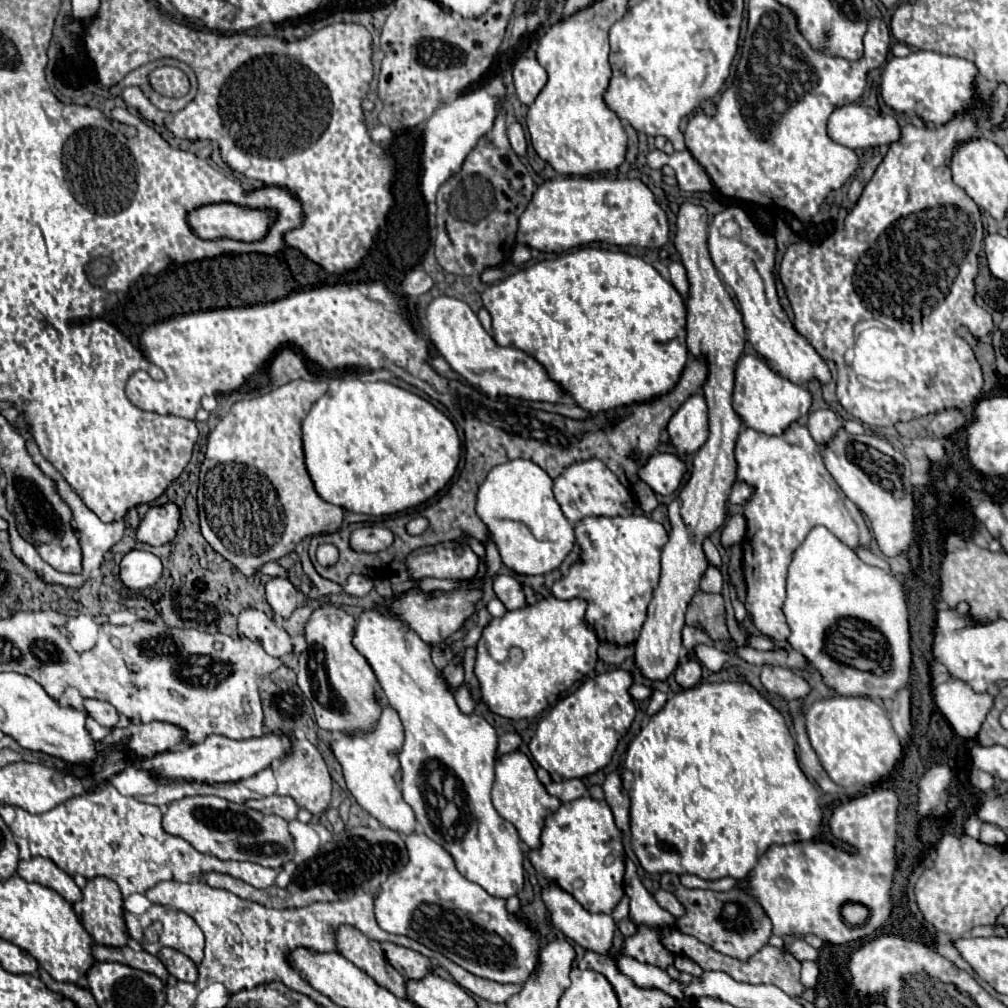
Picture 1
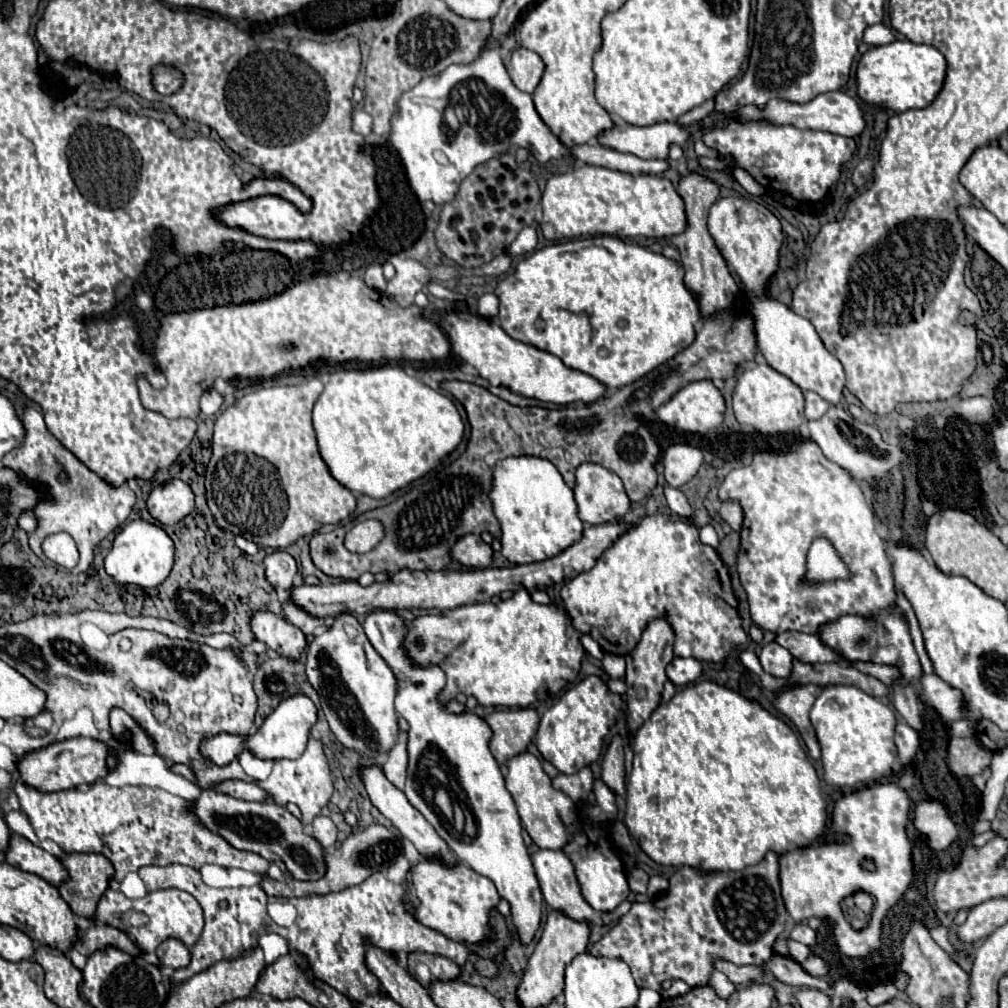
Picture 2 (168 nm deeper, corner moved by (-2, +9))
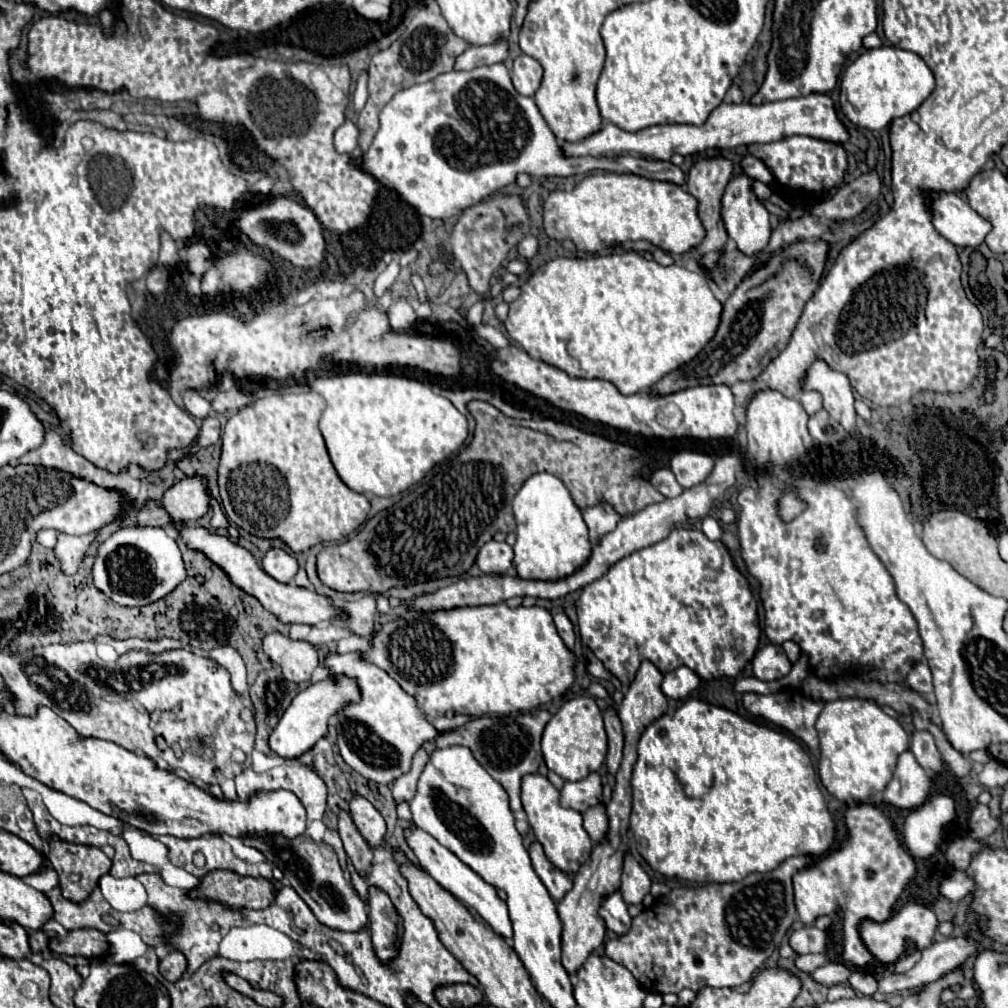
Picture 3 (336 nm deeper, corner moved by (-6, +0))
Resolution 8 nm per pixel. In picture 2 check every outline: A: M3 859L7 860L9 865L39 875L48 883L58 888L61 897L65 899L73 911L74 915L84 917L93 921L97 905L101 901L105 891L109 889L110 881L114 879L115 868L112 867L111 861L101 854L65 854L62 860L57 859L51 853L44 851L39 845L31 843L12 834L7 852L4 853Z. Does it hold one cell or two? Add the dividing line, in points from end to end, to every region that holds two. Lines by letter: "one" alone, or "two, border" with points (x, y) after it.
A: two, border (62, 860), (61, 862), (68, 878), (58, 888)

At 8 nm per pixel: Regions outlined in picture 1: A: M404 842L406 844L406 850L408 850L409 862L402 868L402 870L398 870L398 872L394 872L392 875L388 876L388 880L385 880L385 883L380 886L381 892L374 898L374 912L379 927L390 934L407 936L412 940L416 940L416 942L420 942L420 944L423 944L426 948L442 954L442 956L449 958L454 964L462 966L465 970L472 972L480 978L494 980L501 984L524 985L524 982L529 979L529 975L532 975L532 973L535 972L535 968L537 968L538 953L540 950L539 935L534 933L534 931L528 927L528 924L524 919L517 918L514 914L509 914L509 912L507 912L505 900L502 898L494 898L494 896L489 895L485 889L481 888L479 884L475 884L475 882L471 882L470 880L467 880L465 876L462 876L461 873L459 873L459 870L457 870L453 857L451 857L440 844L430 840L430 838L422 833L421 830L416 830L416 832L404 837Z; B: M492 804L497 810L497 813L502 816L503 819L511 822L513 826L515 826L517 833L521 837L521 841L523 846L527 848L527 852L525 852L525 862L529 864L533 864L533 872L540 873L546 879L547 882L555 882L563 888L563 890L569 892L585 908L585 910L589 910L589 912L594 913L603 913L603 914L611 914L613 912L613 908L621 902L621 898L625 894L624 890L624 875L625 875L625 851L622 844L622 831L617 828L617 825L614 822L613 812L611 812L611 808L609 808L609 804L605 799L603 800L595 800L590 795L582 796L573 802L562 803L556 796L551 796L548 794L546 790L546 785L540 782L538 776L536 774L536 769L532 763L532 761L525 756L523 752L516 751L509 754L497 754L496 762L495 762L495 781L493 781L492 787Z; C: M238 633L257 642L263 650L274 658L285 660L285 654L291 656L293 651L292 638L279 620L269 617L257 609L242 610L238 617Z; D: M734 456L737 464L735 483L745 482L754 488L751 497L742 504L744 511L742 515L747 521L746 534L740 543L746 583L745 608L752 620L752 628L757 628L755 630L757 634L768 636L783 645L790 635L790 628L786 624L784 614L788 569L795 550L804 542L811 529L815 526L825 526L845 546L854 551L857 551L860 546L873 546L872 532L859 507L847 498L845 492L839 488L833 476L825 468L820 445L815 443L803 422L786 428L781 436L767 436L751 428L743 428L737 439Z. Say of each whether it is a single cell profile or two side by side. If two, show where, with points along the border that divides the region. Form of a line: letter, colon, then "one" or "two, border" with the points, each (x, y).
A: one
B: two, border (562, 803), (545, 819), (540, 834), (540, 846), (527, 850)
C: one
D: one

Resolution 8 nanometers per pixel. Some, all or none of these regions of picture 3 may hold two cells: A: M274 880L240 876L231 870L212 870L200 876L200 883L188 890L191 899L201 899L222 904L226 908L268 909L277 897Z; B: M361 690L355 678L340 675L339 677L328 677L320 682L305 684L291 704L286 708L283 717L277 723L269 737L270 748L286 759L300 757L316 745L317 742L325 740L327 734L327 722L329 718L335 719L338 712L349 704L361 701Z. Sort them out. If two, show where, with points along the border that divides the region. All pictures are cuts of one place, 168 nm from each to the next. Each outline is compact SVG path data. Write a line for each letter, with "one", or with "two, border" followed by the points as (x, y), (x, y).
A: one
B: one

